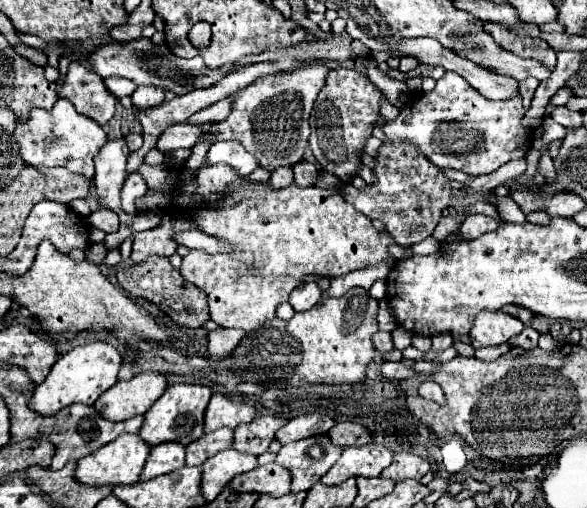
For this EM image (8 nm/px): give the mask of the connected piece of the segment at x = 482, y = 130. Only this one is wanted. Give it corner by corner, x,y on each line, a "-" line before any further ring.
445,73
433,91
415,93
399,109
399,115
383,123
387,139
409,139
429,161
443,169
459,169
467,175
487,175
503,163
525,157
531,149
533,131
521,125
525,107
521,95
505,101
491,101
473,89
461,75

